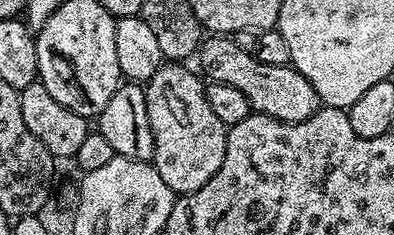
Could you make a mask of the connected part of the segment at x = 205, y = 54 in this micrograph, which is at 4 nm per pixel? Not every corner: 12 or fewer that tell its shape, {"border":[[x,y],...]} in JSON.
{"border":[[235,38],[200,44],[205,80],[246,93],[257,115],[297,123],[322,106],[295,67],[262,65]]}

